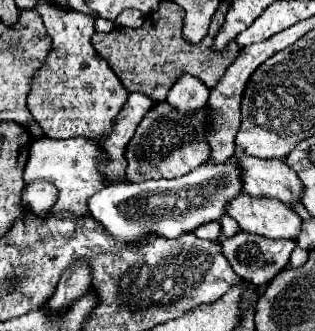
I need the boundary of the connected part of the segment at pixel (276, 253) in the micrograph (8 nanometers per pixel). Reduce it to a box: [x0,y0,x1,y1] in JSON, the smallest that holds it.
[221,230,295,288]

